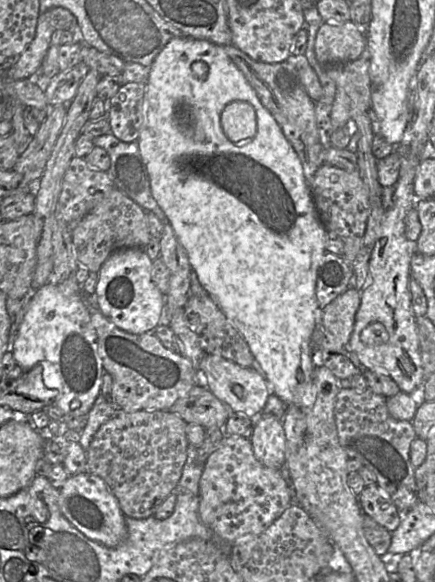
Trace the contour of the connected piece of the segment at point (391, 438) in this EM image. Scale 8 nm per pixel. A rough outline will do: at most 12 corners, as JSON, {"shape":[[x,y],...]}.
{"shape":[[342,388],[334,417],[349,459],[403,513],[419,501],[410,421],[369,388]]}

